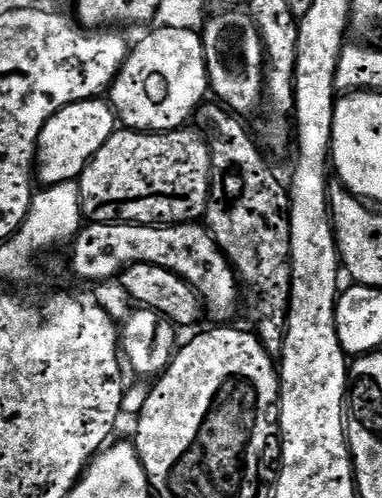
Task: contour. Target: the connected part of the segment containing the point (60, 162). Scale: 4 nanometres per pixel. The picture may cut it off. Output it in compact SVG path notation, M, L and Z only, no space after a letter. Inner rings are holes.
M109 100L74 101L68 107L56 111L56 115L52 115L52 119L48 119L44 123L44 127L40 131L38 150L34 153L34 170L32 173L37 184L39 181L39 186L45 187L47 185L59 185L65 181L77 181L82 176L84 167L88 167L92 155L96 155L96 151L100 151L100 147L104 147L104 143L108 143L108 139L115 132L116 114L114 106L110 104Z

